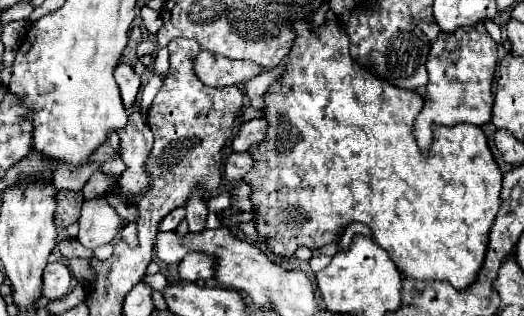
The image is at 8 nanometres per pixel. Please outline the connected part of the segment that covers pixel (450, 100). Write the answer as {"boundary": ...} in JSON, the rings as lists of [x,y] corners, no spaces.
{"boundary":[[[483,23],[475,27],[459,27],[453,35],[439,35],[429,51],[427,59],[427,93],[425,105],[415,119],[415,137],[417,145],[423,153],[429,151],[433,137],[431,125],[455,125],[455,123],[471,123],[483,127],[491,121],[493,107],[493,91],[491,83],[495,77],[497,65],[497,43],[489,37]]]}

